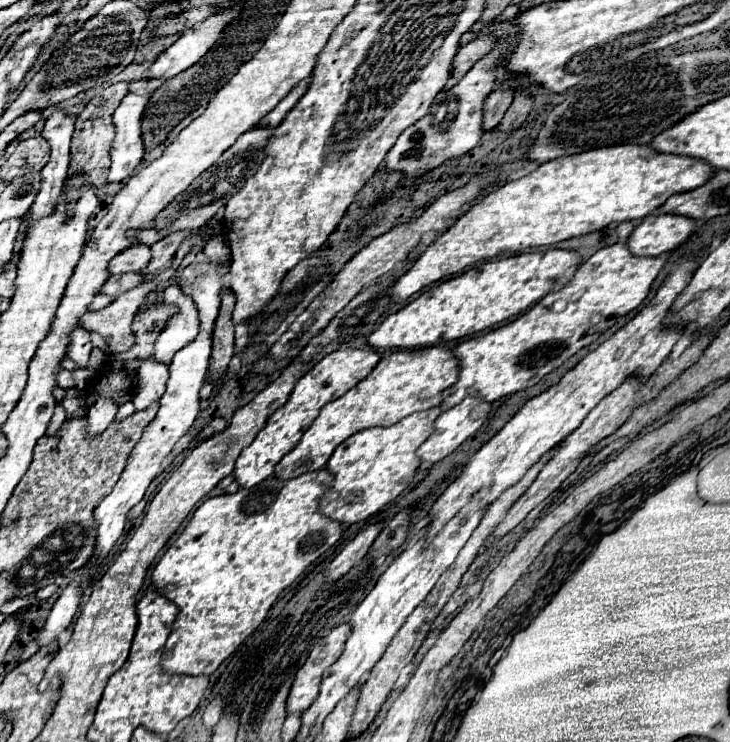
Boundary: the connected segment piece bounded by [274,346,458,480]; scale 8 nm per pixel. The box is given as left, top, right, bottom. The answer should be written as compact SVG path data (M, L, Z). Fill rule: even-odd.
M440 346L418 348L418 350L396 350L384 356L374 370L350 388L344 396L322 406L318 418L302 434L300 442L274 466L274 476L278 480L296 478L304 472L314 472L324 468L334 448L344 442L350 434L370 428L370 426L392 426L412 412L428 410L438 406L440 392L452 386L458 378L458 360L450 350Z

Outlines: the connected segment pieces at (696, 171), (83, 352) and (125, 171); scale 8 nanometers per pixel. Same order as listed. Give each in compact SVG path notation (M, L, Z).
M634 144L592 148L574 156L548 160L534 172L506 182L478 200L384 292L390 296L390 302L400 302L432 282L464 272L464 268L478 260L550 246L612 224L616 226L624 220L642 220L672 194L702 186L712 172L714 170L696 158L658 154L650 150L650 146Z
M74 328L70 332L70 342L66 346L66 356L76 362L80 368L86 368L88 364L88 356L90 356L90 350L92 350L92 342L90 342L90 336L84 328Z
M126 94L126 98L122 100L122 104L116 108L112 116L114 126L116 126L116 136L110 150L112 166L106 178L108 184L126 180L142 162L144 144L142 144L140 118L142 118L142 110L146 102L148 102L148 96Z

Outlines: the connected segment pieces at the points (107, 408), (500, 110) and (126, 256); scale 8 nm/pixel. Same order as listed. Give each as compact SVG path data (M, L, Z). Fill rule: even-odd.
M100 396L96 400L96 404L88 410L88 422L90 422L88 424L88 436L100 434L114 420L116 412L118 412L118 406L112 402L112 398L108 400L108 398Z
M498 88L486 98L486 102L484 102L484 130L492 130L500 124L512 98L514 98L512 88Z
M144 244L130 246L128 250L122 250L108 262L108 272L110 274L122 274L122 272L136 272L142 270L150 262L150 248Z

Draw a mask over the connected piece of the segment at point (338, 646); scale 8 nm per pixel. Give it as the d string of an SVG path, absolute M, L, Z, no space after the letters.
M340 624L312 648L304 666L296 672L288 696L288 712L304 712L306 708L310 708L310 704L318 696L324 670L328 670L328 666L340 658L344 642L350 636L350 630L352 630L350 624Z

